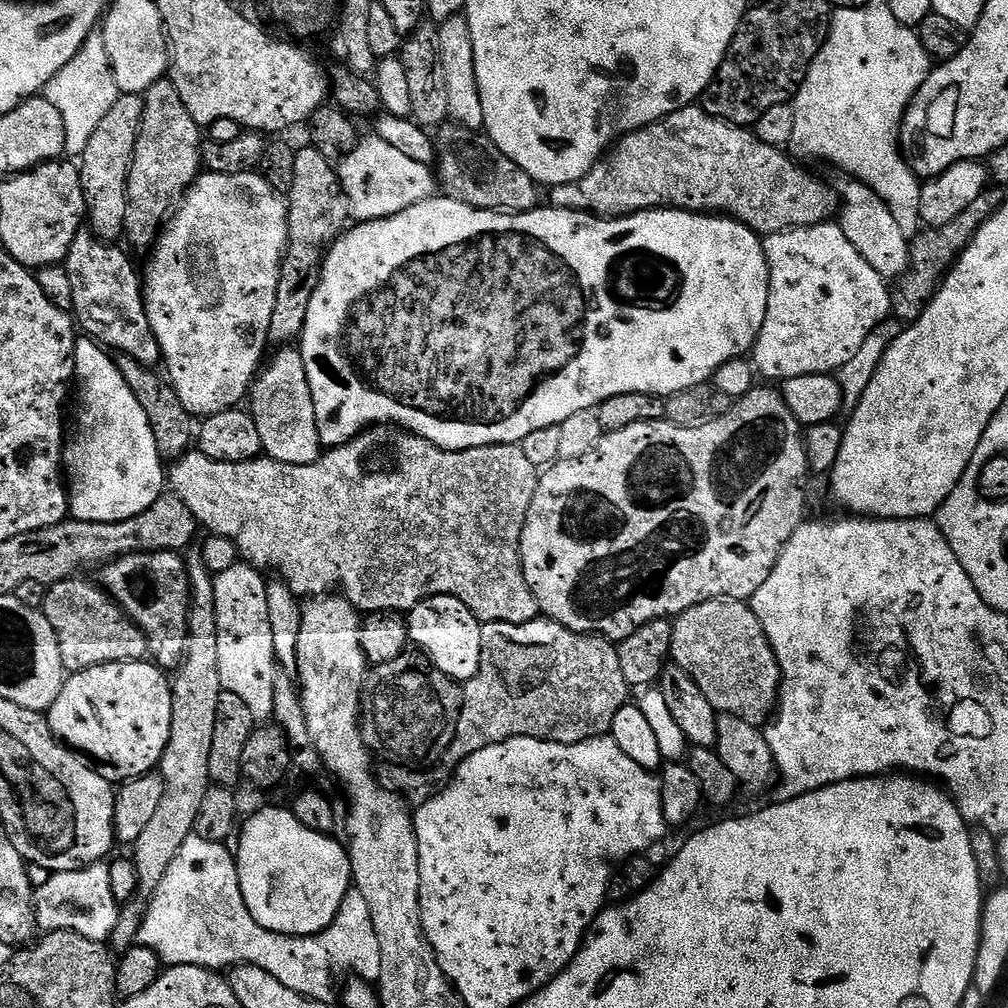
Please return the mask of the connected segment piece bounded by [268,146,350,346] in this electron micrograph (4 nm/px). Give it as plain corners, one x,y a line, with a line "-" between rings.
305,146
292,160
292,189
286,192
288,202
288,249
284,251
284,261
280,267
278,290
274,298
274,318
270,318
268,339
276,346
288,346
299,341
306,326
306,313
310,311
310,298
320,281
320,267
328,255
328,249
349,227
350,213
348,198
337,176
333,161
328,160
316,148

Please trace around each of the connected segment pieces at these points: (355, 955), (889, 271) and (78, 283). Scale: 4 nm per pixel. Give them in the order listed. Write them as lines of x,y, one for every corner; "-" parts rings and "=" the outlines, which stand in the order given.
192,835
186,838
186,842
182,842
182,850
178,850
178,855
174,857
174,862
170,862
170,870
166,870
166,874
162,878
162,882
158,882
158,890
147,901
144,909
144,921
136,935
136,944
142,948
149,948
160,955
161,961
165,965
174,964
193,964
199,968
211,968
213,970
228,970
237,964
253,964
262,970
266,970
266,974
274,974
274,978
278,978
278,982
282,982
282,986
290,986
290,990
294,990
298,994
302,994
311,1000
335,1001
338,996
338,984
336,988
336,979
339,978
340,972
352,972
353,977
367,980
369,982
379,981
382,974
382,950
378,950
378,934
374,934
374,922
370,922
370,910
366,906
366,898
362,898
362,894
355,890
350,890
345,894
342,900
341,908
338,910
337,917
334,918
328,928
322,930
315,936
284,936
282,933
272,933
270,930
263,929
251,917
246,902
243,901
242,890
239,888
238,870
236,869
236,857
229,850
227,843
219,844
218,842
210,842
206,838
198,835
=
851,178
844,181
845,184
838,188
841,202
838,209
840,228
846,238
850,238
850,246
854,246
854,250
858,250
858,254
862,254
862,258
866,258
866,262
870,262
870,266
874,266
874,270
878,270
884,280
895,281
904,273
907,265
910,240
903,236
886,202
870,186
=
81,230
74,238
64,261
64,269
70,274
74,290
74,320
84,328
91,339
99,342
105,349
134,358
142,366
153,370
162,364
158,338
150,326
150,318
144,305
142,276
132,265
132,260
116,248
115,243
100,240
91,230

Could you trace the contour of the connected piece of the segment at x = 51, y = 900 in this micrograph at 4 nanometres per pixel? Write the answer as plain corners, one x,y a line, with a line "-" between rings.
104,862
78,871
53,873
46,885
36,890
34,903
41,931
76,932
100,943
111,939
121,909
112,890
110,866

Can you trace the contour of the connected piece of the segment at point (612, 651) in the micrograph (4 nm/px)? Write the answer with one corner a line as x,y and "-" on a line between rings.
537,618
525,624
494,622
482,627
482,662
478,674
470,678
462,688
464,705
458,718
452,744
440,763
431,770
417,770
407,764
381,763
378,768
380,785
396,792
408,801
409,805
425,804
443,785
452,779
456,767
470,754
486,750
498,742
510,738
538,738
555,744
581,744
599,736
607,736
614,726
618,710
629,703
630,689
626,678
622,678
622,665
618,662
618,648
613,641
603,636
575,632
558,622
547,618

